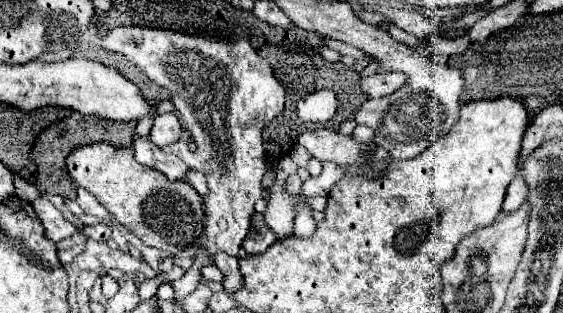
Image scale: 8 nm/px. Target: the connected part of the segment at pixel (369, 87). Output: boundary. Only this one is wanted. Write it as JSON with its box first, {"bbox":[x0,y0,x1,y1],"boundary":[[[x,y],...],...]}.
{"bbox":[360,72,406,98],"boundary":[[[398,72],[374,74],[374,76],[366,76],[360,80],[360,90],[368,98],[380,98],[380,96],[388,96],[394,90],[398,90],[404,84],[404,80],[406,80],[406,76],[398,74]]]}

